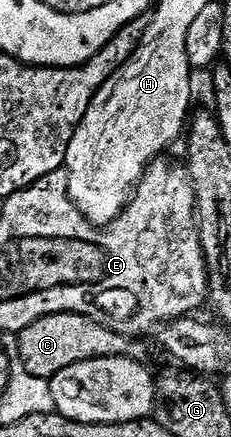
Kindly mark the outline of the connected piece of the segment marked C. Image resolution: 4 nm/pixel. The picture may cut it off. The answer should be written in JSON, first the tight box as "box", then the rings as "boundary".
{"box":[18,312,148,381],"boundary":[[[59,312],[38,318],[30,322],[18,333],[20,338],[20,350],[18,363],[26,366],[34,378],[42,378],[51,381],[58,370],[66,370],[66,366],[78,366],[78,362],[86,362],[94,358],[114,358],[125,356],[131,360],[147,361],[148,348],[145,341],[140,338],[123,336],[113,328],[98,323],[94,318],[74,314],[73,312]]]}

